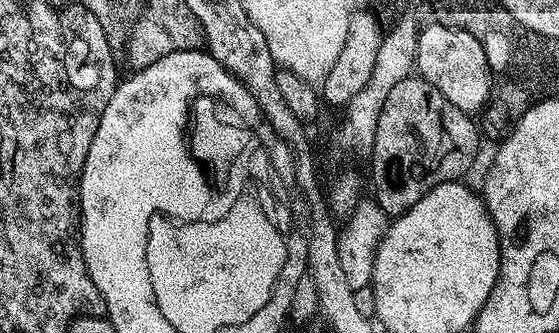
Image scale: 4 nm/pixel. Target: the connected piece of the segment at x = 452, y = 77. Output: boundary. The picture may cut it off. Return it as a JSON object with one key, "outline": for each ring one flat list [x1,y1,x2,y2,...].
{"outline":[[431,24,419,30,415,72,434,83,434,87,438,87,438,91,442,91,442,95,446,95,446,99,463,113,479,114,488,103,492,86,492,71,482,43,454,25]]}

